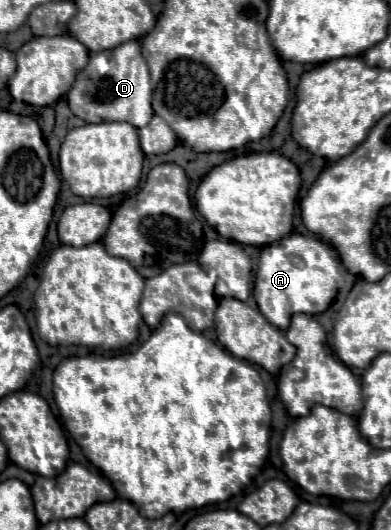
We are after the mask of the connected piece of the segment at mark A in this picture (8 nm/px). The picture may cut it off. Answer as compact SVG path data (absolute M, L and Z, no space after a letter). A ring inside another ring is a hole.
M290 234L279 242L261 248L254 298L264 318L272 326L286 330L290 324L290 314L324 312L338 294L338 278L338 262L332 254L332 248L326 242L302 234Z

